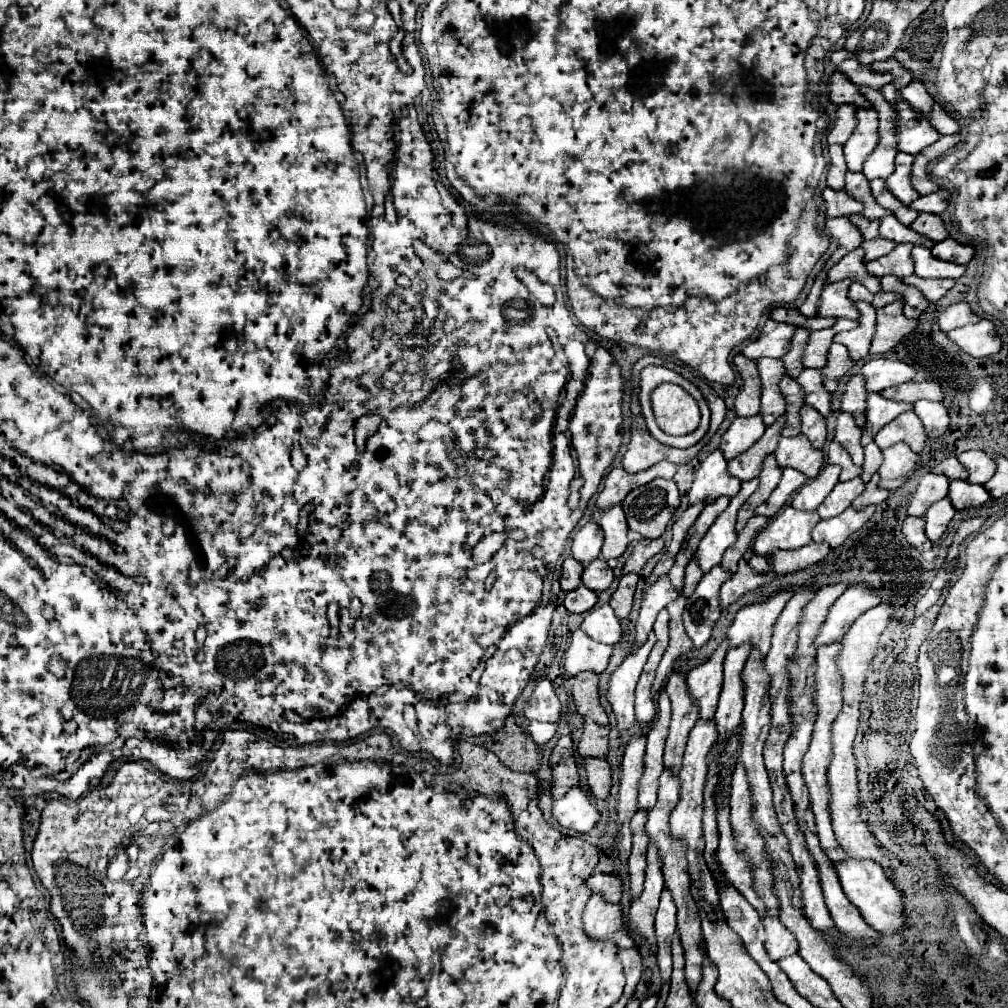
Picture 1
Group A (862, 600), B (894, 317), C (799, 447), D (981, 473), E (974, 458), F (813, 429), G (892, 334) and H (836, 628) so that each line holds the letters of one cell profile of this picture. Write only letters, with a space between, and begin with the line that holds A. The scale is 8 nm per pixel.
A H
B G
C
D E
F

